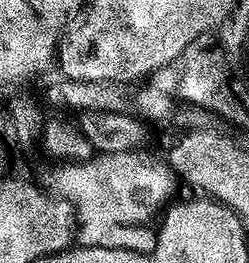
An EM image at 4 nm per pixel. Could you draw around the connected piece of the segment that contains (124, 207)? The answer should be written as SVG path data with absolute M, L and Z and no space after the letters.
M126 151L125 153L109 153L108 155L99 153L99 154L96 154L94 157L88 157L88 158L82 160L82 161L67 161L67 162L64 162L62 164L64 167L55 167L55 168L52 169L51 172L48 173L48 175L47 175L47 187L48 187L49 190L52 191L52 192L48 191L48 192L50 192L50 194L52 196L58 197L60 200L62 200L62 202L64 202L64 203L66 203L70 206L72 212L73 212L74 222L77 224L77 239L78 239L78 242L80 244L82 244L82 246L84 246L84 247L95 247L95 246L98 246L99 244L102 244L104 242L103 227L111 227L111 226L114 225L114 223L147 223L147 222L149 222L150 219L153 218L154 215L158 213L159 207L165 206L166 203L170 201L171 194L173 194L174 191L175 191L175 183L177 184L177 176L176 176L175 172L171 170L170 166L168 166L168 164L166 162L158 163L157 160L150 159L149 156L143 155L143 154L147 154L147 153L140 153L139 151Z

